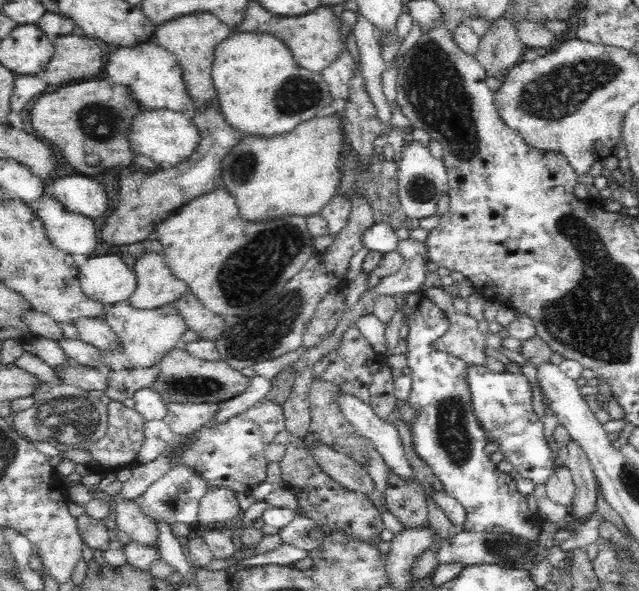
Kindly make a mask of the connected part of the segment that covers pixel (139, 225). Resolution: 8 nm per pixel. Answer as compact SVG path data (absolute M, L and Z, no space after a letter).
M216 98L209 101L205 107L199 108L192 121L201 134L201 141L197 143L197 149L185 161L171 166L167 171L157 168L153 175L136 171L129 177L121 177L119 205L109 215L111 219L107 219L107 223L101 229L103 241L111 245L129 245L137 241L143 243L143 239L147 239L153 229L166 217L173 215L191 199L205 195L219 187L221 161L229 153L229 149L237 145L243 135L222 117Z

